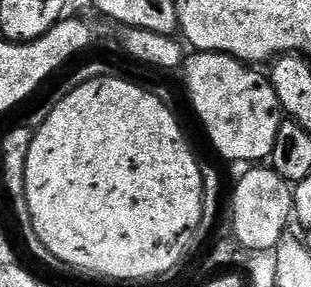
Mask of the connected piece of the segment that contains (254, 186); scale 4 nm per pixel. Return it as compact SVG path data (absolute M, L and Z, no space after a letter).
M248 168L245 170L248 171L237 180L236 187L232 190L231 237L244 245L250 252L256 252L256 250L275 251L276 245L284 239L285 233L289 229L288 221L291 223L294 218L293 187L270 168Z

